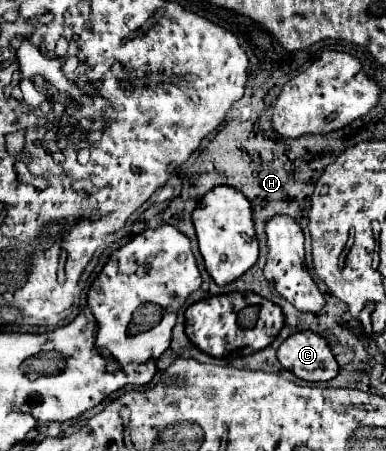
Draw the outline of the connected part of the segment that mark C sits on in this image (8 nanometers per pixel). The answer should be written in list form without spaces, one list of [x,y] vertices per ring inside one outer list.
[[[310,330],[288,336],[278,348],[278,360],[306,382],[328,382],[338,374],[338,364],[326,338]]]

